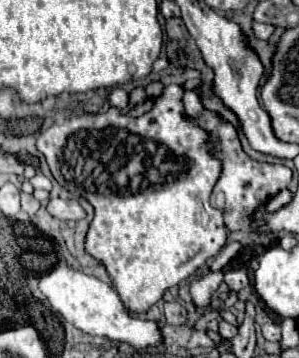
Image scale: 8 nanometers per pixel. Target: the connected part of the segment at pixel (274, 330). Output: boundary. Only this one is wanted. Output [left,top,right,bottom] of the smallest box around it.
[261,322,281,342]

